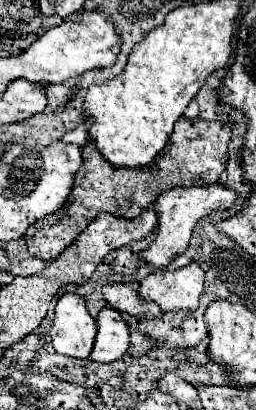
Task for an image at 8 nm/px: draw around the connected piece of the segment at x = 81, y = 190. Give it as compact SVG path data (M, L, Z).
M182 116L170 140L160 150L156 160L150 166L142 168L114 168L96 148L94 142L86 142L82 146L84 166L76 174L70 198L52 214L36 220L24 234L28 250L42 258L54 260L66 246L70 246L76 236L96 218L98 212L110 212L118 218L136 218L142 210L150 208L156 198L174 186L196 186L196 184L212 184L218 182L220 174L226 170L228 162L228 142L232 128L222 122L208 122L202 118L186 118Z

